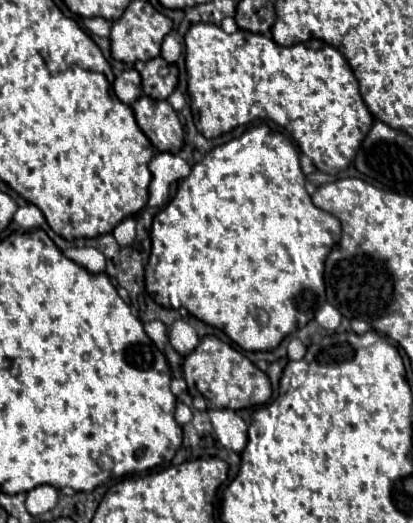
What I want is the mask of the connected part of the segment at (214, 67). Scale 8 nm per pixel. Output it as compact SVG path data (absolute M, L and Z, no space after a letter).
M196 23L188 29L184 43L188 93L192 101L190 105L198 131L208 139L256 119L272 119L274 123L290 131L300 151L308 155L322 173L338 173L350 165L362 139L374 123L372 113L360 97L358 81L346 57L336 47L320 39L308 39L292 47L282 47L260 33L238 29L236 33L228 35L218 25Z

